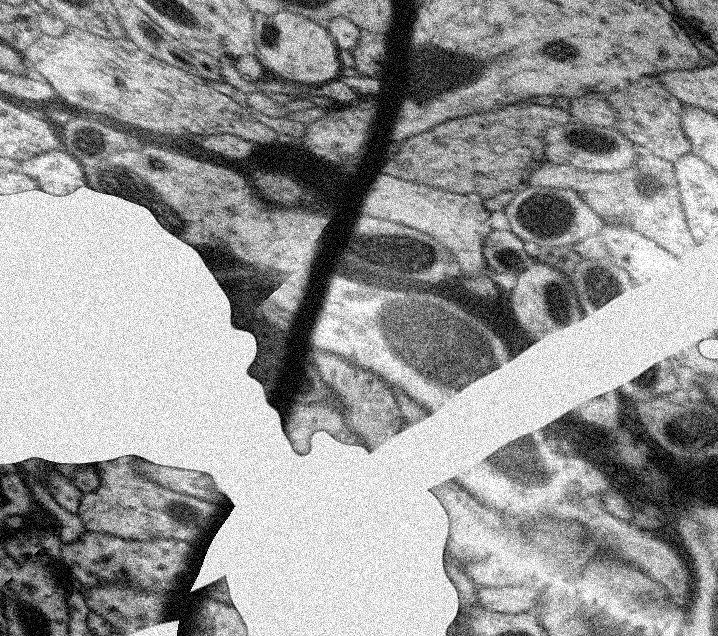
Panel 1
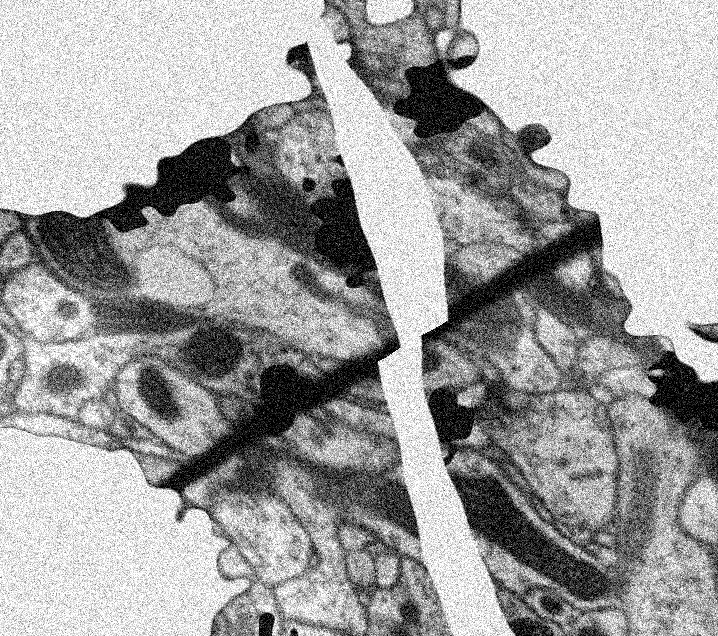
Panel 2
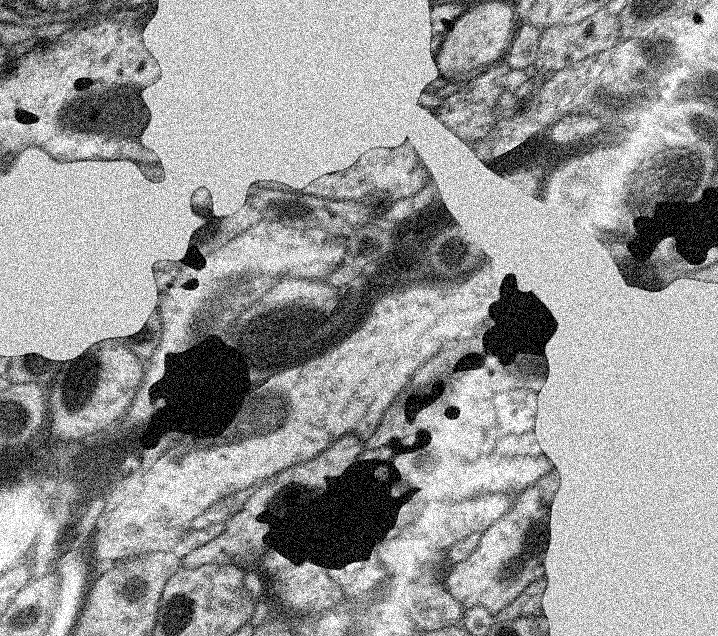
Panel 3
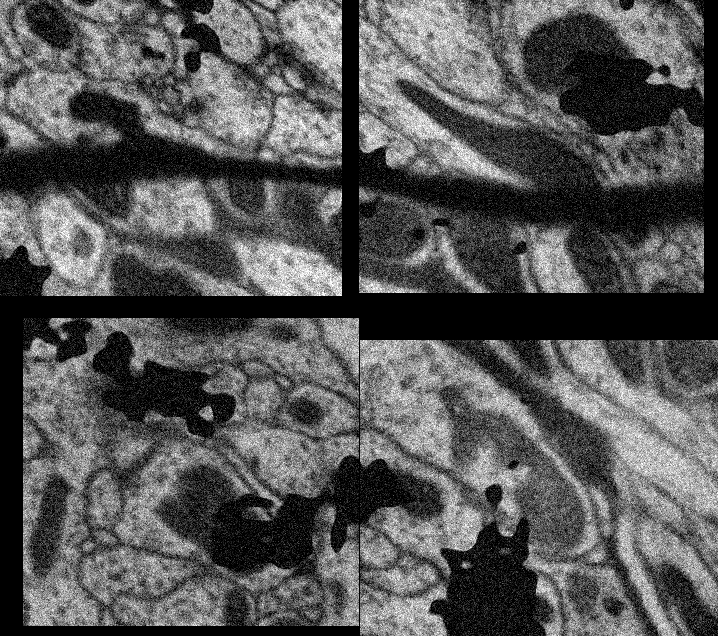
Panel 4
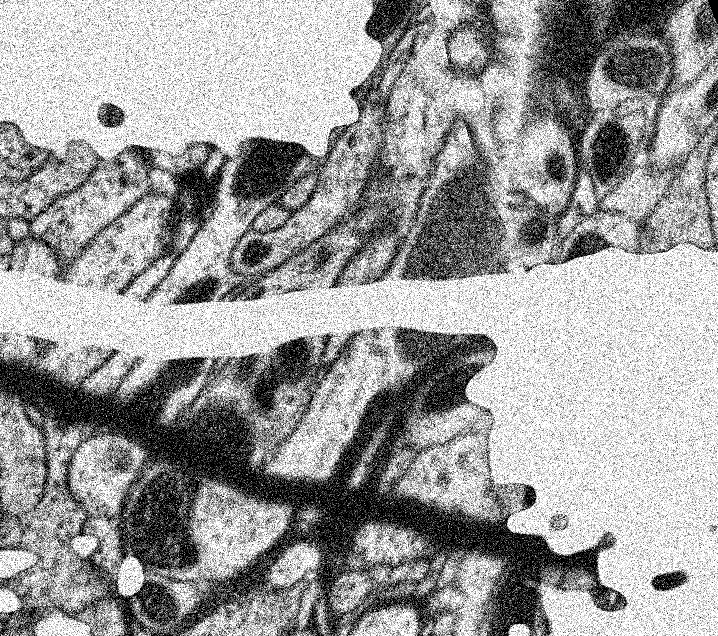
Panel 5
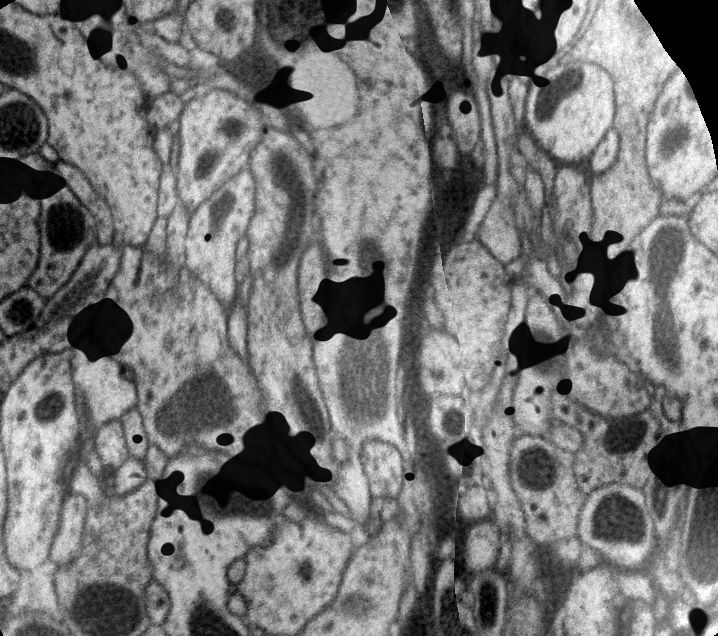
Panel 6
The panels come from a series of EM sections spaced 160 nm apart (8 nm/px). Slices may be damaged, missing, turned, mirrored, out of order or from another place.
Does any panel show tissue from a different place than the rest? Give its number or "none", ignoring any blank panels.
none

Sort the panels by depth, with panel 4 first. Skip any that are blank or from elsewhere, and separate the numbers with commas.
4, 3, 1, 5, 2, 6

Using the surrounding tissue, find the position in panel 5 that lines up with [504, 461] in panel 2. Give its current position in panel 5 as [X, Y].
[405, 74]

